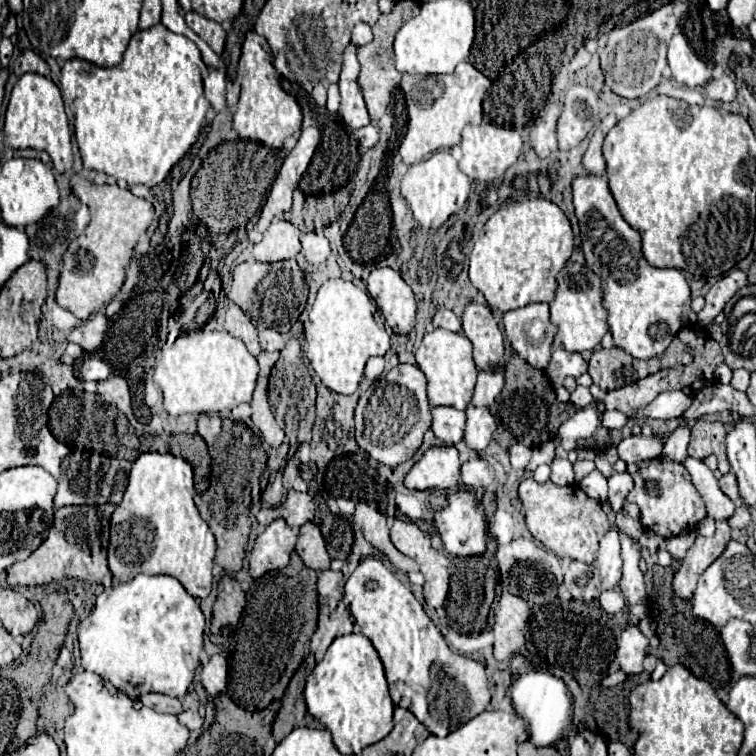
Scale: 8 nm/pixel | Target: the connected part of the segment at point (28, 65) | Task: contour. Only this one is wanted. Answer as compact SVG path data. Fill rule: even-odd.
M23 50L11 64L11 70L21 76L21 74L27 74L27 72L35 72L35 74L41 74L41 76L49 76L49 64L39 56L35 54L33 50Z

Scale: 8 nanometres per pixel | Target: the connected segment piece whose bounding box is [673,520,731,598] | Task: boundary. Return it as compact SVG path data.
M717 520L717 530L711 538L697 536L693 546L687 550L687 554L681 558L679 568L673 576L673 590L681 598L691 598L697 586L697 578L703 574L703 570L721 556L727 542L731 540L731 528L725 520Z

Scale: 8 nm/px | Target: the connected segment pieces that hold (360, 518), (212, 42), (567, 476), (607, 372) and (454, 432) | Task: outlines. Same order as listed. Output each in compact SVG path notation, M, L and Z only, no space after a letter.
M359 502L357 504L357 510L355 510L355 524L361 528L365 540L375 546L377 550L381 550L389 562L403 570L403 572L413 572L413 570L419 570L419 566L415 564L415 560L411 560L409 556L403 556L389 540L389 526L387 526L387 518L377 512L375 508L371 508L369 504L365 502Z
M187 12L185 14L185 22L187 26L201 38L205 40L215 54L221 54L223 52L223 46L225 46L225 32L221 28L219 22L213 22L213 20L207 20L205 16L199 16L197 12Z
M555 458L551 462L551 482L557 486L567 486L575 484L575 474L573 474L573 464L569 460Z
M613 346L609 350L597 348L589 360L589 374L593 378L593 384L601 386L603 390L615 390L629 382L625 382L623 366L627 360L627 352Z
M435 406L431 408L433 426L431 430L445 444L459 444L463 440L465 430L465 412L455 410L451 406Z

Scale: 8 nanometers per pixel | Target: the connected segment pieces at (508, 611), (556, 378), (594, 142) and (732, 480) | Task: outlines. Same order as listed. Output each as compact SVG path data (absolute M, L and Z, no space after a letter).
M503 592L499 610L495 612L495 658L511 660L525 644L525 624L529 618L529 606L523 598Z
M563 348L553 350L551 364L547 368L547 378L555 388L559 388L565 380L565 376L575 376L579 378L581 374L587 372L587 362L581 358L579 352L567 352Z
M609 114L609 116L605 116L601 120L601 126L595 130L595 134L593 134L591 142L589 142L589 148L587 148L585 156L583 156L583 166L585 166L585 170L589 174L597 174L597 176L605 174L605 158L601 154L601 144L603 144L605 134L615 126L615 122L617 122L615 114Z
M733 472L725 474L725 476L719 480L719 486L721 486L721 490L723 490L737 506L743 504L743 498L739 496L739 490L737 490L737 478L735 478Z

